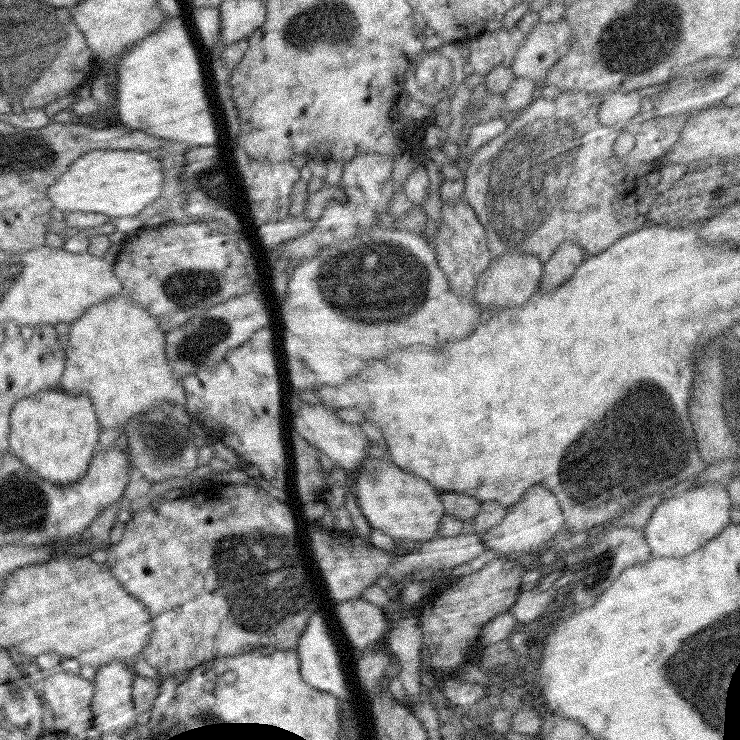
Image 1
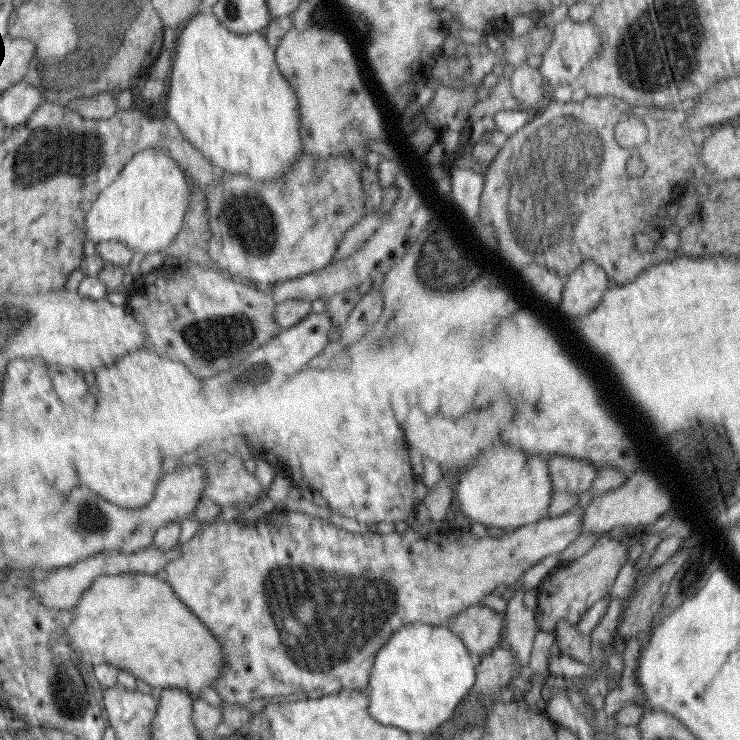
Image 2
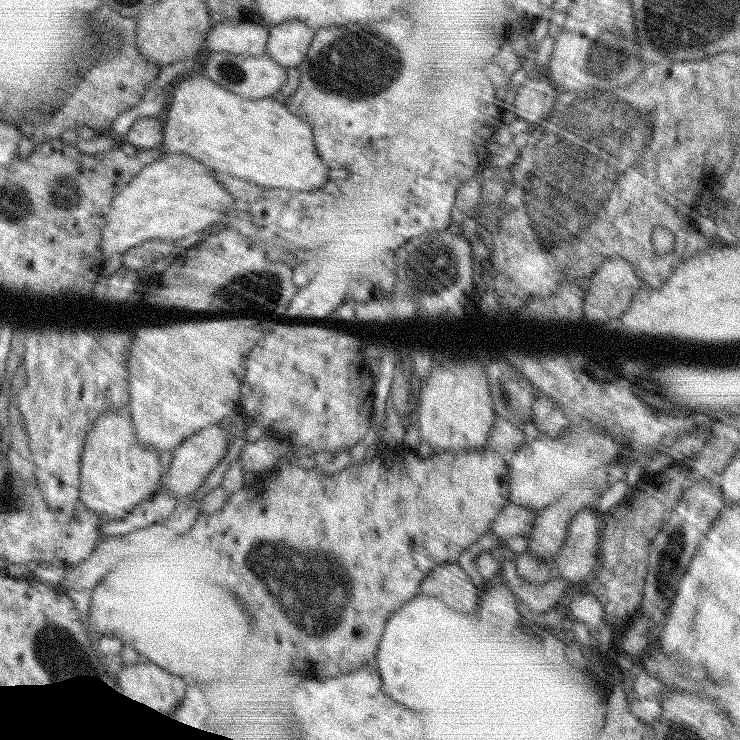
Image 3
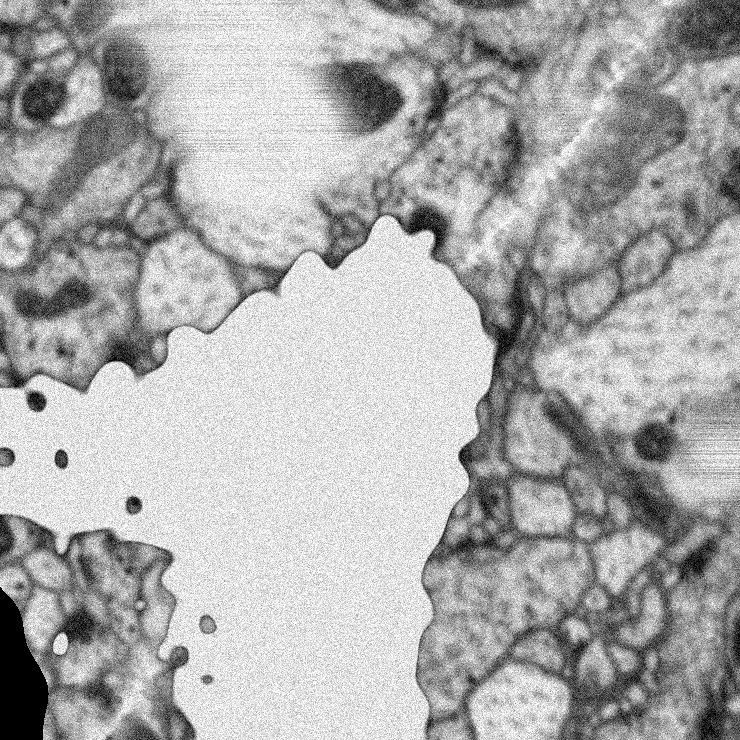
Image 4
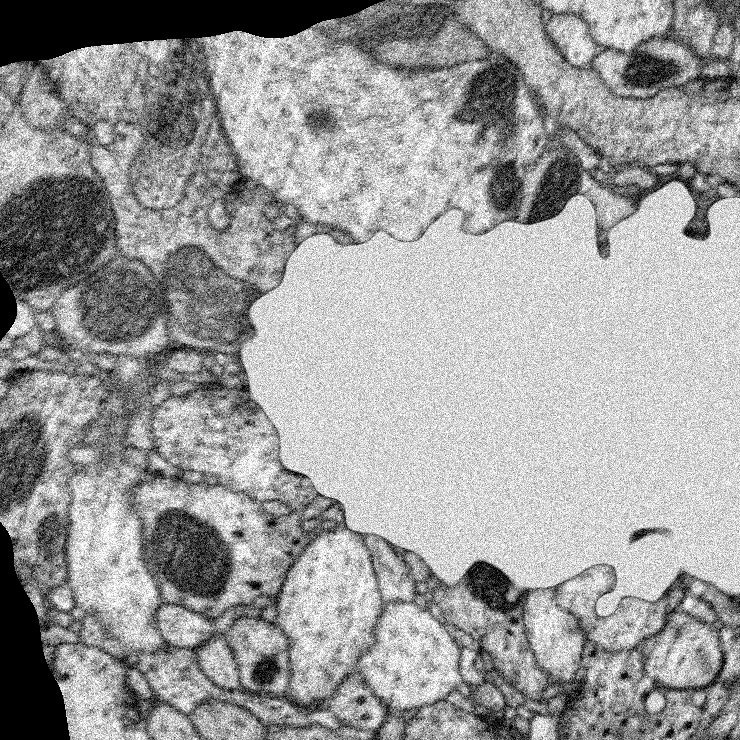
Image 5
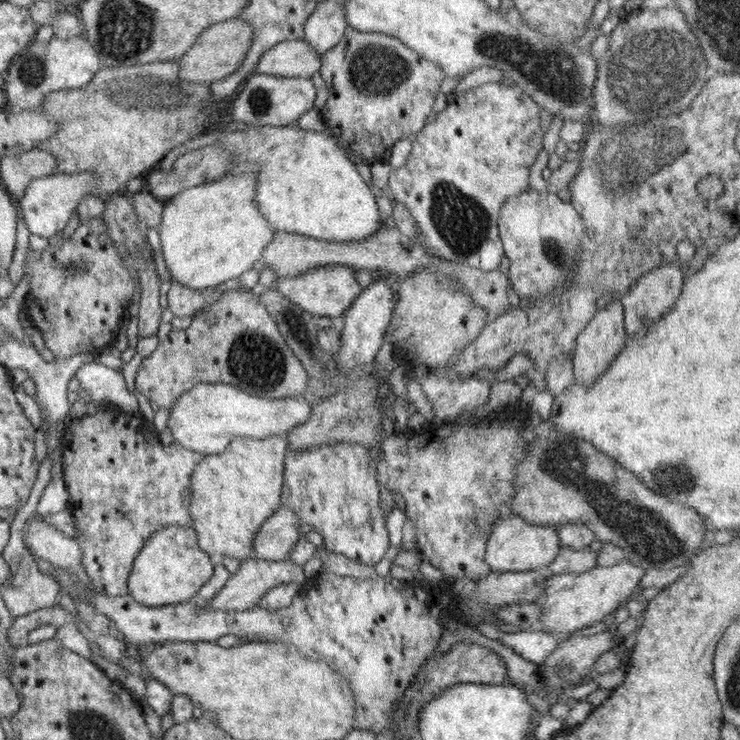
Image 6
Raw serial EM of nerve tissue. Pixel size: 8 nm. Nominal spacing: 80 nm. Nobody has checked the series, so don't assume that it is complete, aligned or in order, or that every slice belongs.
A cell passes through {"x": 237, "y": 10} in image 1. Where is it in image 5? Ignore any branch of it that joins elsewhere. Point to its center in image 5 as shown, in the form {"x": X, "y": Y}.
{"x": 181, "y": 626}

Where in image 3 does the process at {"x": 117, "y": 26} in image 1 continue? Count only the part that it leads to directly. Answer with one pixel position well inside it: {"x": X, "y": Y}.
{"x": 172, "y": 32}

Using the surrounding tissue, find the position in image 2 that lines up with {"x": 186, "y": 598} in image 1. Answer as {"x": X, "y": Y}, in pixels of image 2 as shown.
{"x": 240, "y": 630}

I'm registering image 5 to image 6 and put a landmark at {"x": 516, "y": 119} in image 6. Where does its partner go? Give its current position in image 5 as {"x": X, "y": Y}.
{"x": 190, "y": 407}

